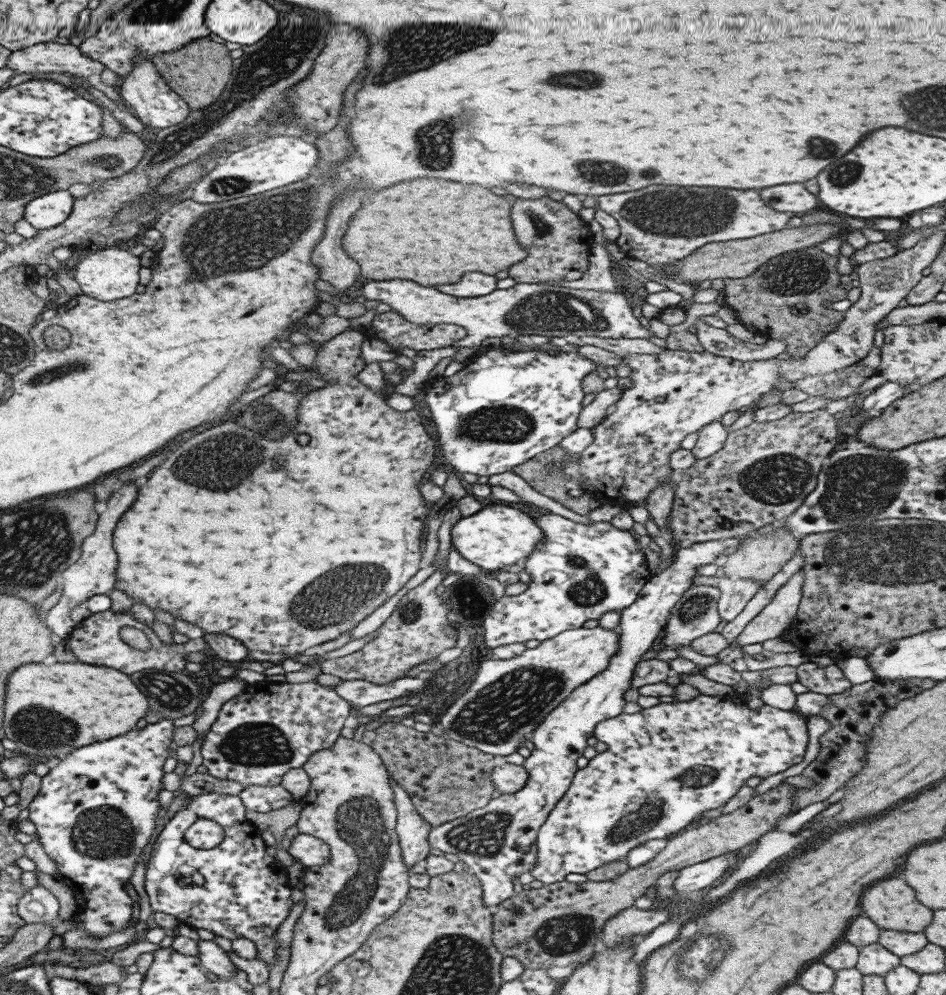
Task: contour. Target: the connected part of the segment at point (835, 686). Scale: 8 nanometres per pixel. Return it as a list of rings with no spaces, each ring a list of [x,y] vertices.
[[[809,660],[795,667],[795,677],[810,691],[824,695],[839,694],[852,685],[836,665],[819,668]]]

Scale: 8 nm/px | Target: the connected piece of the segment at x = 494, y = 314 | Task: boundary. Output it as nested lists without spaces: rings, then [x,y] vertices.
[[[385,280],[367,282],[362,288],[362,296],[367,300],[377,300],[388,304],[404,320],[412,324],[455,324],[466,331],[466,336],[450,344],[450,348],[481,349],[481,342],[492,337],[515,339],[517,336],[537,335],[545,337],[565,337],[575,335],[598,338],[643,338],[649,339],[652,332],[641,327],[633,317],[630,305],[623,293],[616,291],[575,290],[545,283],[517,284],[507,289],[495,289],[489,294],[459,299],[435,288],[425,288],[409,280]]]

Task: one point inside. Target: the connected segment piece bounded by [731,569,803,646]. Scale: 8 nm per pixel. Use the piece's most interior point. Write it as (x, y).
(774, 618)

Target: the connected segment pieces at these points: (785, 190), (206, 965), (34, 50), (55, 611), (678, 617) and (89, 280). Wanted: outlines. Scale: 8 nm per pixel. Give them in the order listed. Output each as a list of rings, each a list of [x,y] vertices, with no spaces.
[[[779,184],[775,188],[763,188],[759,190],[759,196],[765,205],[785,214],[809,213],[817,208],[818,198],[809,193],[803,184]]]
[[[199,940],[197,949],[200,965],[211,977],[231,978],[231,974],[235,974],[235,970],[238,970],[229,960],[228,952],[223,952],[215,942]]]
[[[55,40],[47,43],[39,43],[28,46],[27,48],[16,50],[9,53],[7,57],[7,68],[13,70],[13,76],[17,74],[31,74],[31,72],[37,73],[66,73],[67,75],[81,76],[85,78],[87,82],[99,90],[99,92],[104,93],[113,103],[121,104],[126,107],[124,101],[120,99],[117,93],[117,89],[114,87],[108,87],[107,85],[101,83],[100,75],[105,66],[97,60],[91,60],[91,58],[83,55],[83,53],[78,49],[77,46],[71,45],[69,42],[65,44],[58,44]]]
[[[123,484],[119,490],[115,490],[111,494],[111,498],[107,500],[105,510],[98,514],[93,532],[82,542],[79,558],[63,570],[60,578],[61,596],[59,596],[57,604],[43,615],[44,624],[53,635],[59,636],[61,639],[67,637],[76,626],[69,619],[71,610],[87,601],[91,596],[95,594],[106,595],[109,590],[114,588],[117,554],[112,546],[113,528],[115,528],[119,516],[127,510],[127,506],[131,506],[133,500],[135,500],[135,484],[127,484],[127,486]]]
[[[698,581],[689,590],[685,590],[683,597],[669,612],[668,620],[665,623],[665,631],[663,631],[663,639],[661,639],[663,648],[665,646],[671,649],[674,649],[675,646],[691,647],[691,644],[699,636],[713,632],[721,621],[716,608],[719,596],[720,590],[718,588],[709,586],[709,584],[702,581]]]
[[[111,245],[111,247],[102,247],[94,253],[88,252],[80,256],[71,272],[85,296],[109,303],[135,293],[140,267],[139,258],[132,255],[129,250],[122,250]]]

